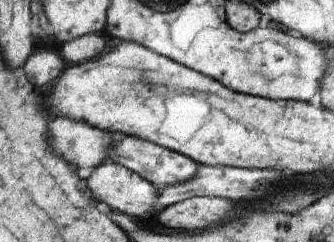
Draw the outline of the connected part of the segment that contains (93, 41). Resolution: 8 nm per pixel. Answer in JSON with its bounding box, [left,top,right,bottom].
[60,33,105,64]

